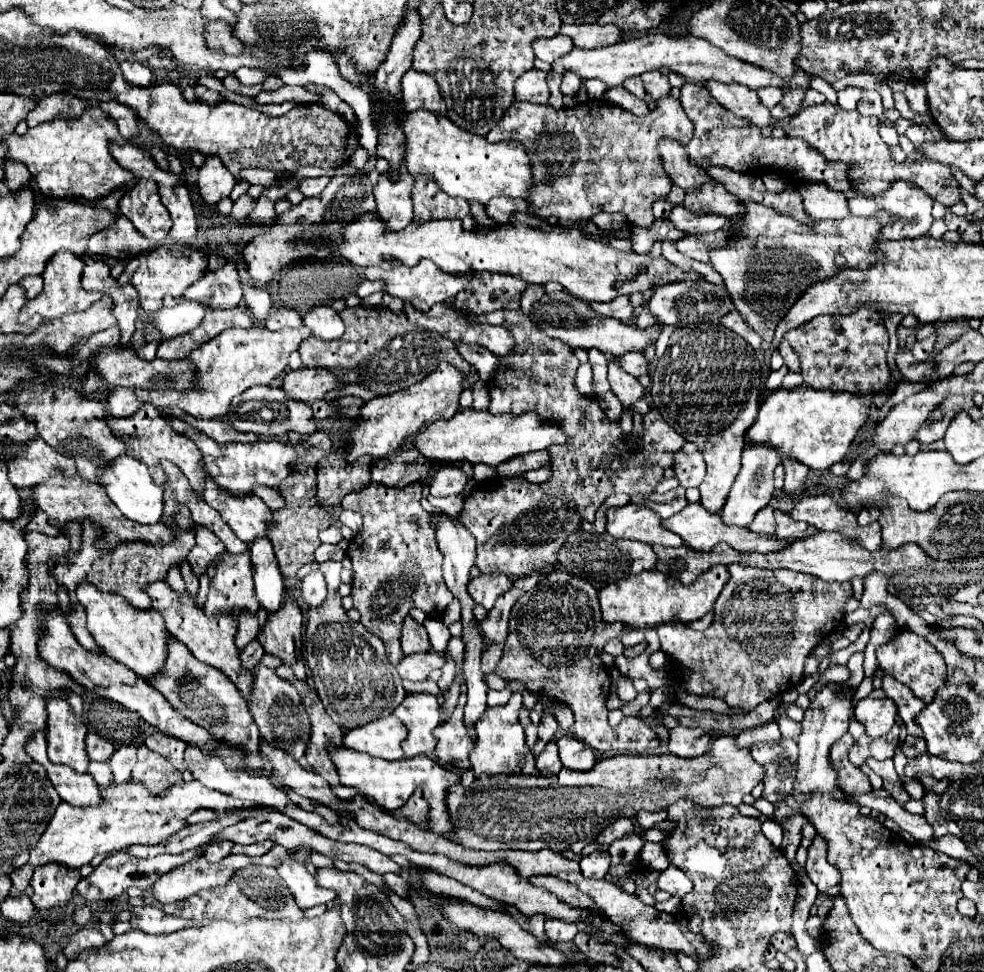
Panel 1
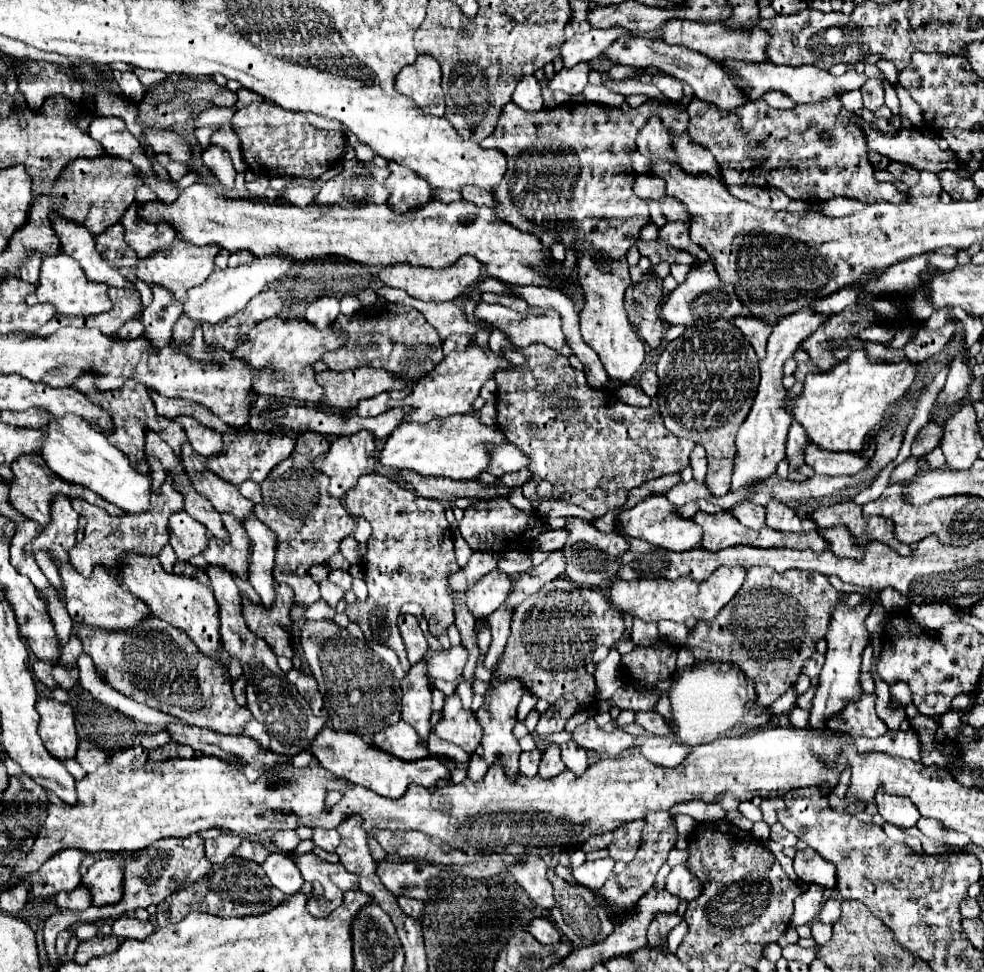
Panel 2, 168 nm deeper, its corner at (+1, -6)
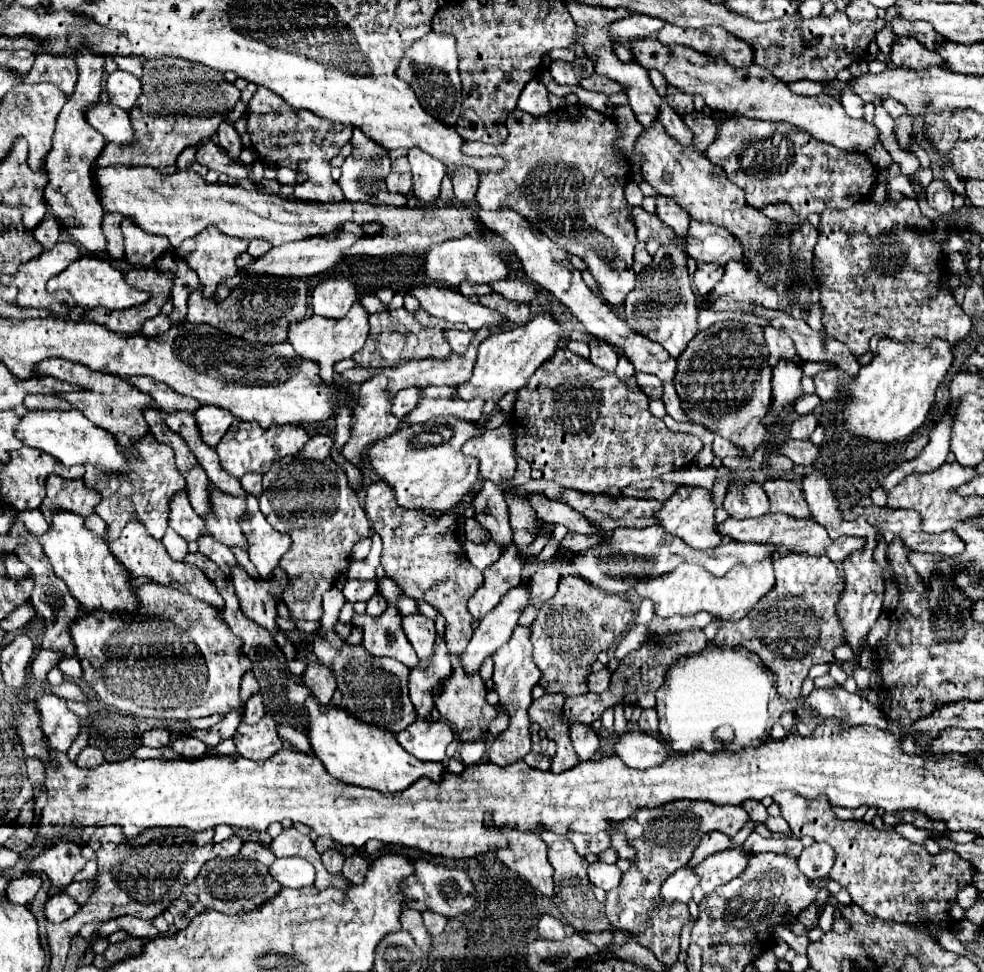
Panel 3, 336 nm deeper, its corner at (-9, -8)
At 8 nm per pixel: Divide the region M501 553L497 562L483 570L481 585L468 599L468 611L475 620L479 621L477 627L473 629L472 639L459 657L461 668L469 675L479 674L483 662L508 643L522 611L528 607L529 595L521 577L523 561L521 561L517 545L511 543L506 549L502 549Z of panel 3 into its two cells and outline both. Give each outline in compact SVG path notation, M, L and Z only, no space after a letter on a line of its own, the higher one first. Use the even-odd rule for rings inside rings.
M515 543L502 549L502 555L492 566L483 570L483 581L468 599L468 611L478 621L487 616L511 588L523 584L523 561Z
M526 584L517 585L503 596L500 603L496 605L487 616L483 616L479 624L473 629L472 639L466 645L464 652L459 657L461 668L464 672L471 674L479 674L480 668L487 659L494 655L494 652L504 644L508 643L508 639L512 636L514 628L517 627L517 621L522 615L522 611L528 607L529 595L527 592Z

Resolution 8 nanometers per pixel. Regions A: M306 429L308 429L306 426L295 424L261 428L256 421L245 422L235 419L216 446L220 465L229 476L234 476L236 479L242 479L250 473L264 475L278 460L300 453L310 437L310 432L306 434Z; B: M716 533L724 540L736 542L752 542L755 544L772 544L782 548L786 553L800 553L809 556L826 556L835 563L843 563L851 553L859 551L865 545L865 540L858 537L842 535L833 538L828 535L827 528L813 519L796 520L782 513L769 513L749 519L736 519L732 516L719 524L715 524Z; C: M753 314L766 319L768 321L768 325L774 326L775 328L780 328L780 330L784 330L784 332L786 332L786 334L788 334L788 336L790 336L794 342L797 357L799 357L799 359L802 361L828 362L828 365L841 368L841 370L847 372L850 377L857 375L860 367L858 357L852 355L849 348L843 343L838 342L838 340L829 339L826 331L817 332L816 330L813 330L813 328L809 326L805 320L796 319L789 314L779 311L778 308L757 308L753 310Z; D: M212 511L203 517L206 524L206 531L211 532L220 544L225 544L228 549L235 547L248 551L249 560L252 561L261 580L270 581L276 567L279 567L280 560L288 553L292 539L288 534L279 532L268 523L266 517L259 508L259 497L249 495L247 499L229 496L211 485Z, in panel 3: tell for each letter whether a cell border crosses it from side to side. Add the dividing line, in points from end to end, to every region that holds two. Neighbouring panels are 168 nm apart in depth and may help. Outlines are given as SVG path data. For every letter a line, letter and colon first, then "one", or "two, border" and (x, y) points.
A: one
B: one
C: one
D: two, border (247, 499), (246, 508), (239, 519), (239, 525), (247, 540), (247, 550)

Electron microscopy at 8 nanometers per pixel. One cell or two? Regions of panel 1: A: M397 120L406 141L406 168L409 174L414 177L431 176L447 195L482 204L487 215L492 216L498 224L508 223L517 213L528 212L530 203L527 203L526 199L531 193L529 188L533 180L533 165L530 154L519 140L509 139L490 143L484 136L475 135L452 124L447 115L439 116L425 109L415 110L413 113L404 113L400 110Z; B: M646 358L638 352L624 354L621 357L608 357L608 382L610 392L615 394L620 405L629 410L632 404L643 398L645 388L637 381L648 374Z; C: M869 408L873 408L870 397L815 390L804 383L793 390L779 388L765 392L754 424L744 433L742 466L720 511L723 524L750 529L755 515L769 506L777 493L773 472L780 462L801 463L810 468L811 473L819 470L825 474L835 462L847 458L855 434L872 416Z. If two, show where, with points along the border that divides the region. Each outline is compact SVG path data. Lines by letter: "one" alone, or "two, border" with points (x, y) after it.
A: two, border (525, 200), (520, 197), (496, 196), (486, 207)
B: two, border (615, 358), (615, 362), (621, 368), (636, 378)
C: two, border (745, 445), (767, 445), (779, 456), (780, 461)

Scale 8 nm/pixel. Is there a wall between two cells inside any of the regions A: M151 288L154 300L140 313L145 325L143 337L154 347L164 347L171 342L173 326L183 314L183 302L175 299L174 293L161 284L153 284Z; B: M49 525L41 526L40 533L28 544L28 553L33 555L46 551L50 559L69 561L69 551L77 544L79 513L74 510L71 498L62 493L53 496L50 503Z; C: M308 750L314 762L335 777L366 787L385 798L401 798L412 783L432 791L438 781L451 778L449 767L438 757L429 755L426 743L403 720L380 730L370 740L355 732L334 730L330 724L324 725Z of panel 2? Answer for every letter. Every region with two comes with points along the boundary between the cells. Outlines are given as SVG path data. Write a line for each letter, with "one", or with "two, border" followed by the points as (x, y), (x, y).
A: one
B: one
C: two, border (370, 740), (374, 746), (407, 761), (429, 756)

